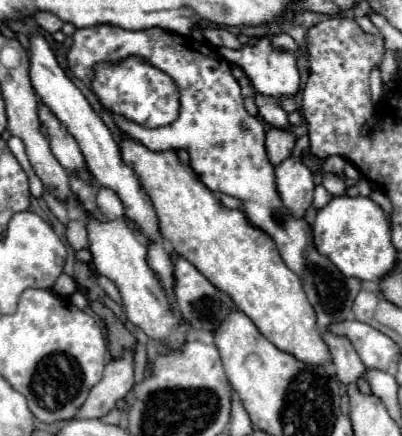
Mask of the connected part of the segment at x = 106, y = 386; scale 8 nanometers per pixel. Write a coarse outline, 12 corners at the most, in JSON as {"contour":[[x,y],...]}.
{"contour":[[134,359],[106,365],[74,419],[104,417],[134,385]]}

